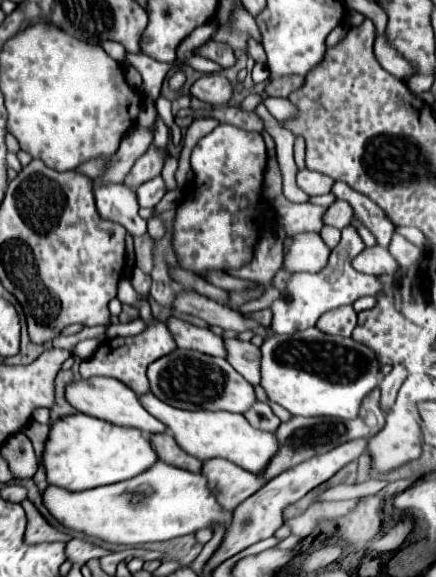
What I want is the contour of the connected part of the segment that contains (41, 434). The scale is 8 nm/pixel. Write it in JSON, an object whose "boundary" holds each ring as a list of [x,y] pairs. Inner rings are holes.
{"boundary":[[[30,421],[24,429],[24,433],[30,437],[32,445],[34,445],[34,451],[36,451],[36,457],[42,459],[42,453],[44,453],[44,443],[48,439],[48,427],[36,423],[36,421]]]}

